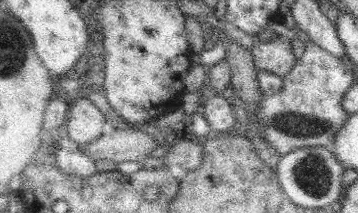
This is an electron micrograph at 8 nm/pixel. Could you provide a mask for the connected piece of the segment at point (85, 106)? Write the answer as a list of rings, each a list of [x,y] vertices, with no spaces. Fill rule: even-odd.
[[[84,96],[73,100],[65,124],[71,139],[83,146],[102,136],[105,122],[101,109]]]

